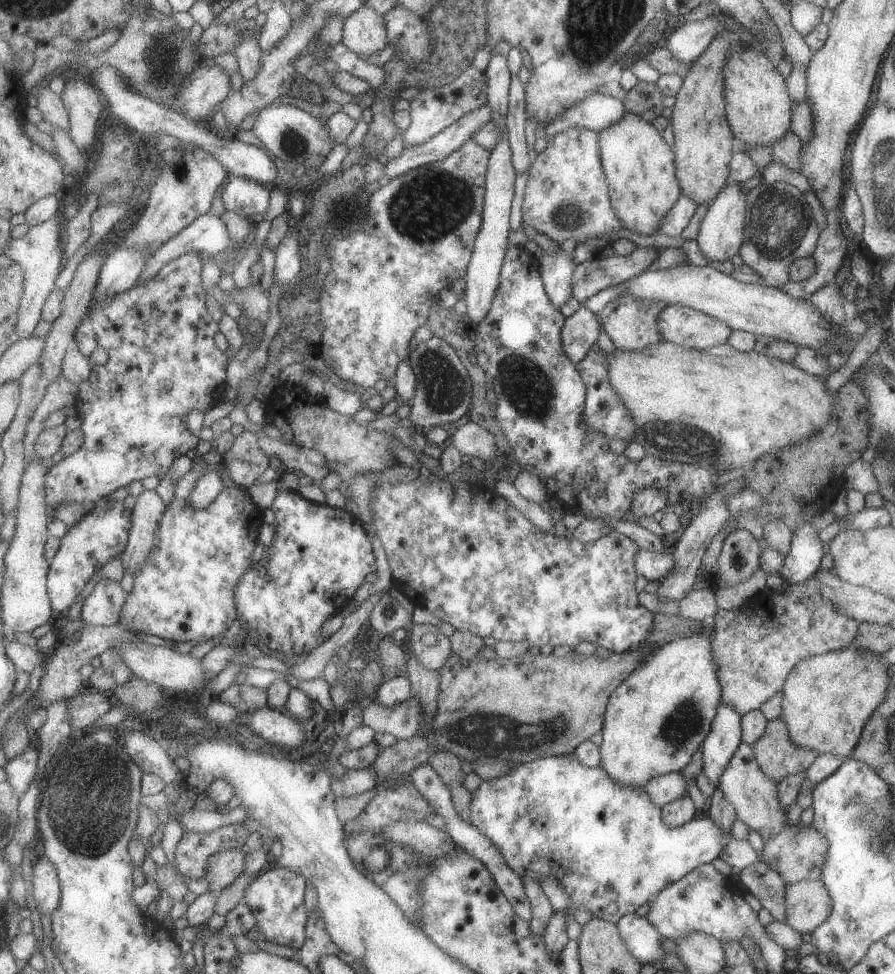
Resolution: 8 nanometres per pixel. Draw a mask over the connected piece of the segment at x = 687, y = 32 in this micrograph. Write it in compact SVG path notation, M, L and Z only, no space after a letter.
M722 12L720 14L717 18L710 16L694 24L684 22L682 28L674 30L668 36L667 48L677 62L691 65L708 49L717 35L726 33L723 23L724 17L729 15Z

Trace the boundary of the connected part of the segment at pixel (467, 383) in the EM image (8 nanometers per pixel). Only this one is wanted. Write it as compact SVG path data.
M435 335L427 342L419 343L409 360L419 381L418 395L410 404L414 410L412 420L418 426L434 429L444 424L454 424L460 418L464 418L468 412L472 412L475 402L475 385L455 347Z

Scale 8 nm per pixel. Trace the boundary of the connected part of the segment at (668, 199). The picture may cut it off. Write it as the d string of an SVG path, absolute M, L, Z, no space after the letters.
M625 112L620 123L603 129L599 134L601 140L601 162L609 180L609 198L616 210L618 221L624 229L636 234L654 235L661 228L663 219L683 196L676 175L675 153L665 142L653 124L646 123L640 116Z

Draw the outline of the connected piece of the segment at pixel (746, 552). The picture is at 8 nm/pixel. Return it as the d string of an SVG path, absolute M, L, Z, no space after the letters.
M742 526L726 538L714 575L714 586L736 586L760 569L761 547L756 537Z

